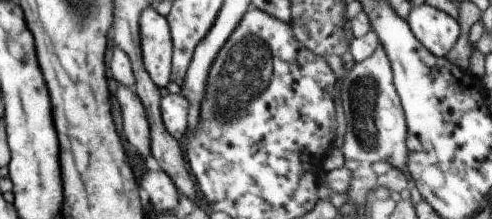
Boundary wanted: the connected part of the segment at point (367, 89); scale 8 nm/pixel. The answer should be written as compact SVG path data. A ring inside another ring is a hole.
M379 42L379 47L371 57L357 62L343 80L341 100L346 118L346 134L340 149L345 160L358 160L368 166L386 160L390 166L413 180L409 171L407 147L408 127L405 112L393 83L390 61Z

